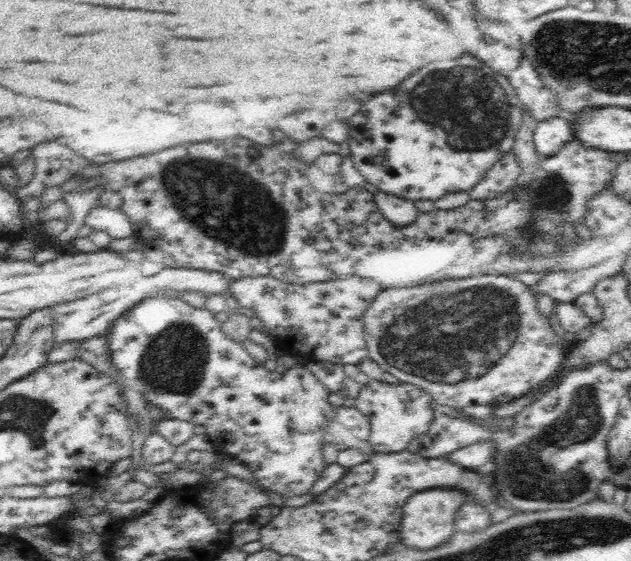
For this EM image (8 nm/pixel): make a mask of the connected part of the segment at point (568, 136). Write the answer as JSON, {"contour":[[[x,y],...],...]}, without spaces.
{"contour":[[[563,114],[553,119],[546,118],[538,124],[533,136],[534,149],[538,159],[546,160],[559,152],[563,145],[573,139],[571,119]]]}

